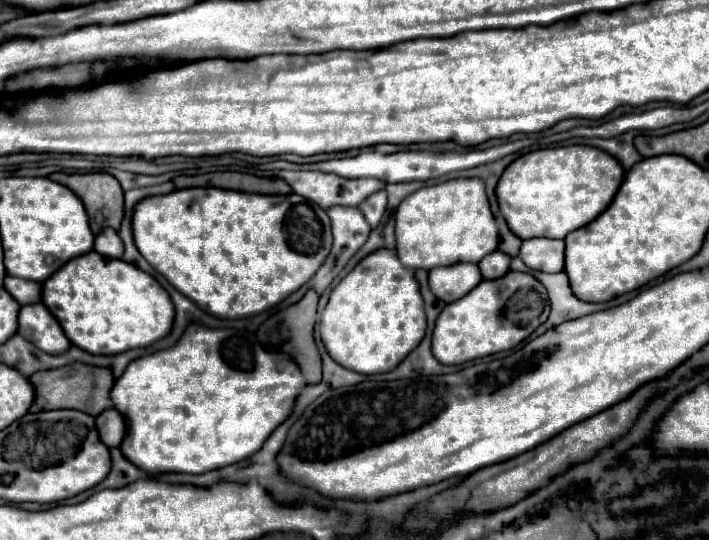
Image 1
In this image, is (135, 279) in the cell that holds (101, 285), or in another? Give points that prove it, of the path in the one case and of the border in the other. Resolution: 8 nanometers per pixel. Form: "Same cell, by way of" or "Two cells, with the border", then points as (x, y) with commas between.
Same cell, by way of (118, 285)

